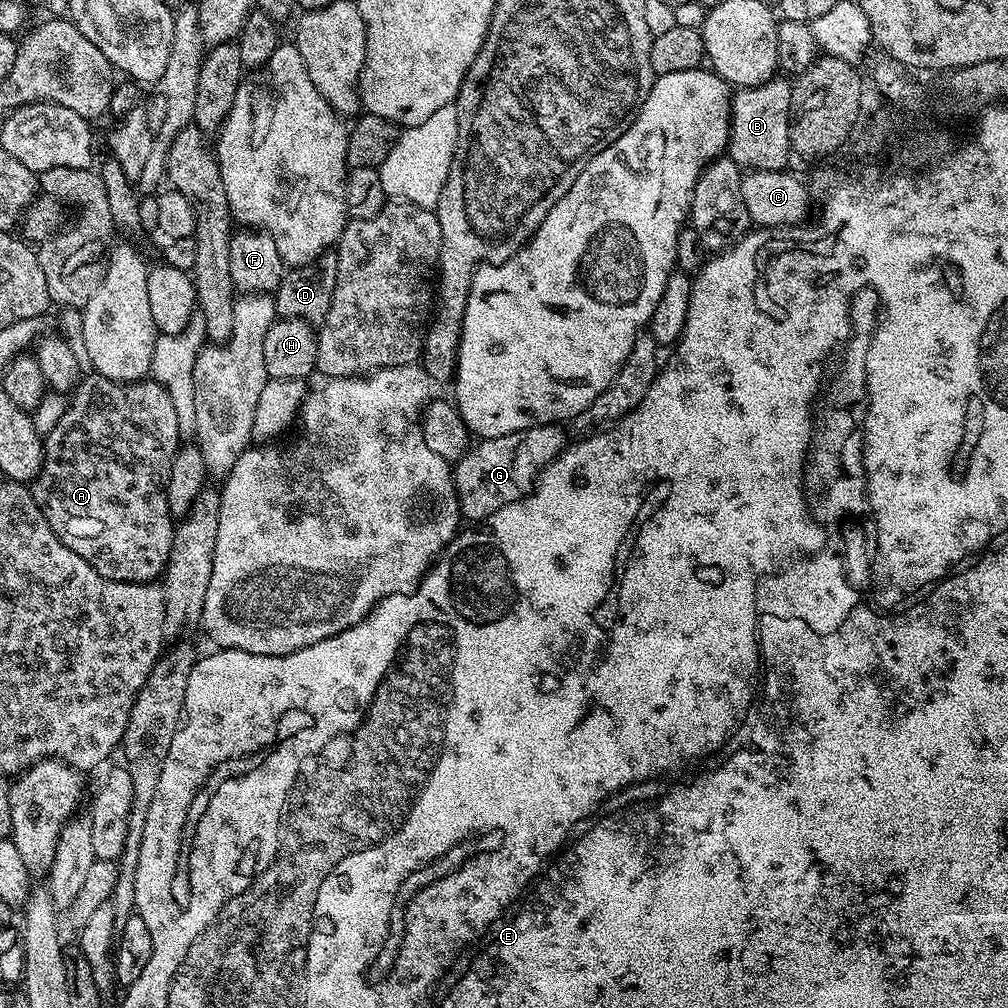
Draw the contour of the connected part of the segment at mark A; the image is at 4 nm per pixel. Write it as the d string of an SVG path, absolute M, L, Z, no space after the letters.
M85 375L71 393L58 426L54 426L54 430L47 432L43 441L44 465L40 468L40 473L36 475L35 480L31 481L30 487L33 498L38 502L46 522L50 522L54 534L63 544L70 546L70 550L74 550L74 554L78 554L78 558L86 558L86 562L90 562L90 566L94 566L94 570L98 570L98 574L102 574L106 578L124 580L127 584L143 584L155 581L163 573L165 566L168 565L174 531L174 517L170 506L166 506L164 482L170 474L170 462L174 458L174 454L182 447L178 418L174 415L174 406L170 402L170 394L166 394L163 386L151 378L123 384L122 382L114 382L105 376Z

